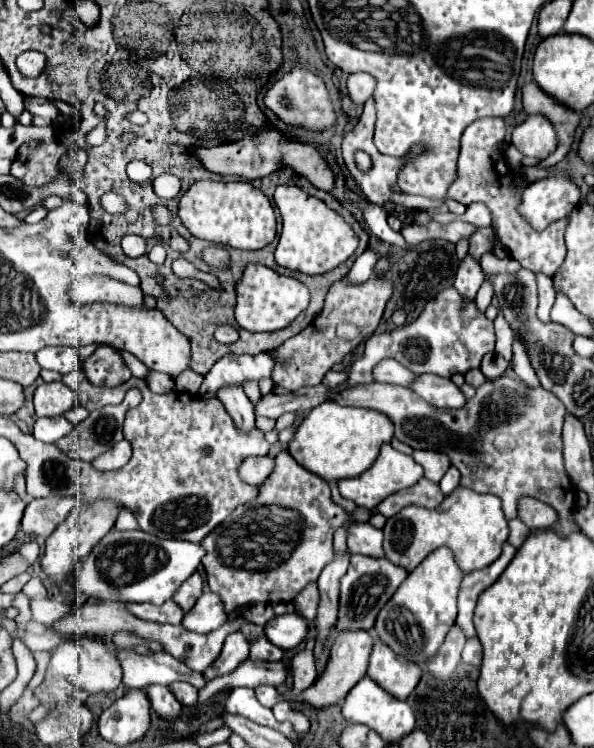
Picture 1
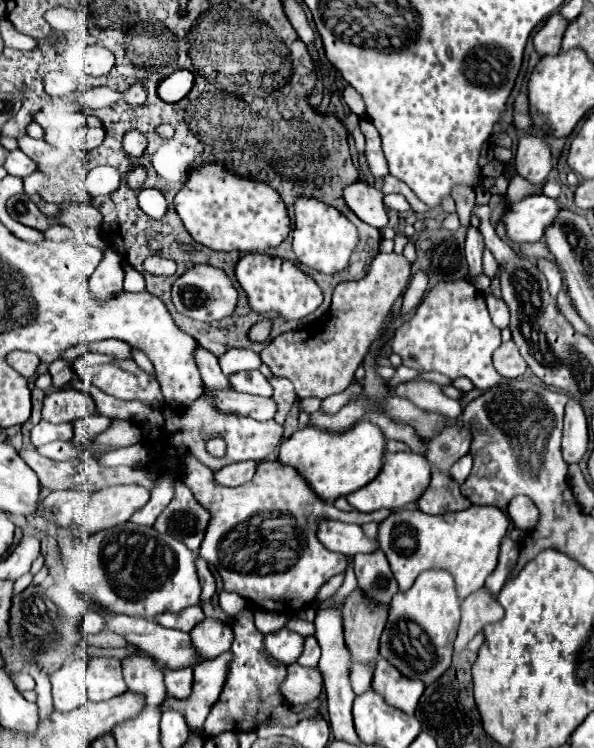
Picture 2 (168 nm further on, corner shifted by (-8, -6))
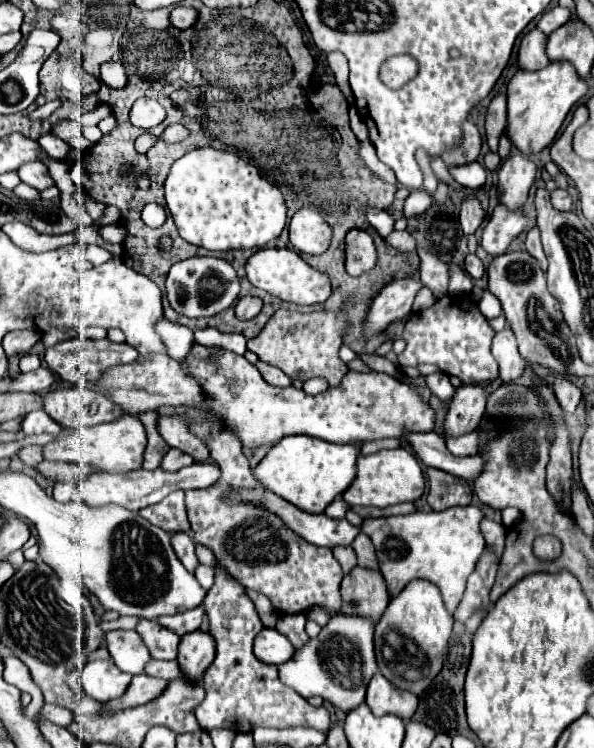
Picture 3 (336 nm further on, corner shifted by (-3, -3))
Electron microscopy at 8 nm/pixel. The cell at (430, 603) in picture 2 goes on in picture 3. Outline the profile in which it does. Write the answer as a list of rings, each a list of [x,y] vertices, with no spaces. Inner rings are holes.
[[[413,580],[403,592],[391,598],[375,626],[375,654],[379,672],[397,688],[421,696],[443,668],[443,654],[451,636],[453,616],[445,610],[441,592],[427,580]]]

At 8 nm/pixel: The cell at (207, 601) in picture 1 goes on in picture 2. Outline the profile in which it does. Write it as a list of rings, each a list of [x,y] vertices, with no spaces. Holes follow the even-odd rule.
[[[206,617],[202,623],[198,623],[190,631],[190,637],[192,637],[196,651],[200,651],[200,659],[206,661],[206,659],[214,659],[216,655],[222,655],[224,651],[228,651],[232,645],[234,633],[226,621]]]

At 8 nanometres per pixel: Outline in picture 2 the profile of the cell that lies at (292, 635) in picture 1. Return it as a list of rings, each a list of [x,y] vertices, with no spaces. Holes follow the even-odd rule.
[[[280,629],[280,631],[268,633],[264,637],[264,647],[276,661],[290,665],[290,663],[298,661],[300,653],[304,649],[304,637],[290,629]]]

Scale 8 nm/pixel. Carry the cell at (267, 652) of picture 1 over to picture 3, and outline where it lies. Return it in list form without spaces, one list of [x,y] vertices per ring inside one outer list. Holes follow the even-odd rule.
[[[217,562],[215,584],[203,600],[205,614],[209,616],[209,634],[217,644],[215,660],[205,672],[203,688],[205,700],[197,706],[195,716],[203,730],[229,728],[233,732],[251,732],[257,726],[267,728],[295,728],[307,726],[321,732],[329,732],[331,718],[327,708],[311,706],[305,698],[283,686],[277,676],[277,666],[263,664],[253,654],[253,638],[263,630],[263,624],[255,612],[245,588],[235,580],[227,568]]]

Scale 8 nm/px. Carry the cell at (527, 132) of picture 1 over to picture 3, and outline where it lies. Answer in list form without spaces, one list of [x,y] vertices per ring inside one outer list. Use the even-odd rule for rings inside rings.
[[[521,154],[509,156],[501,168],[499,168],[499,182],[497,182],[497,192],[499,192],[499,204],[515,210],[523,210],[529,190],[535,182],[537,168],[531,160],[527,160]]]

